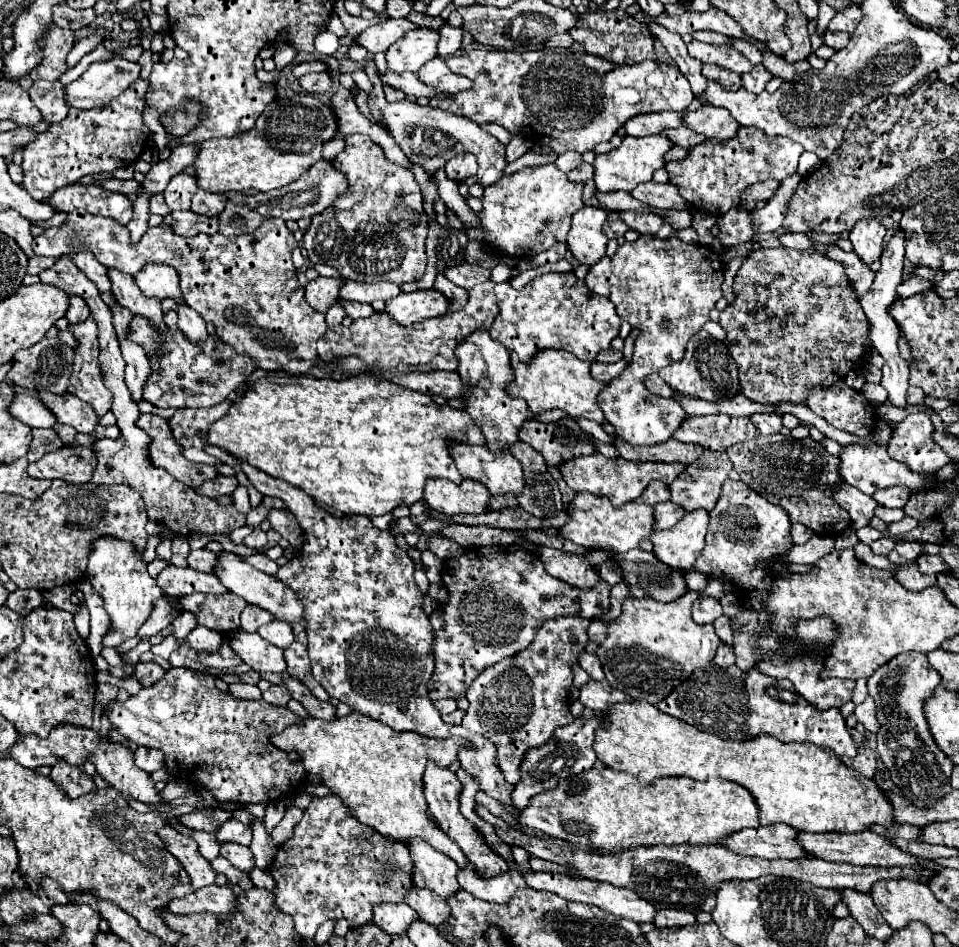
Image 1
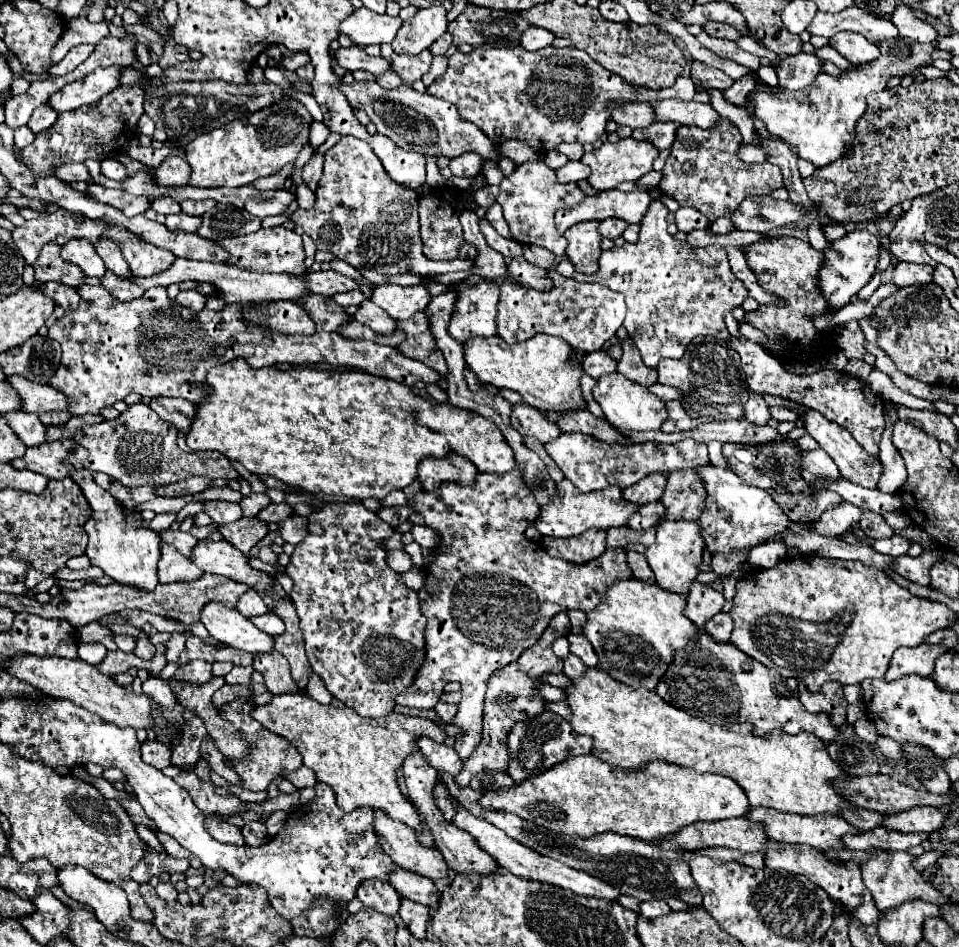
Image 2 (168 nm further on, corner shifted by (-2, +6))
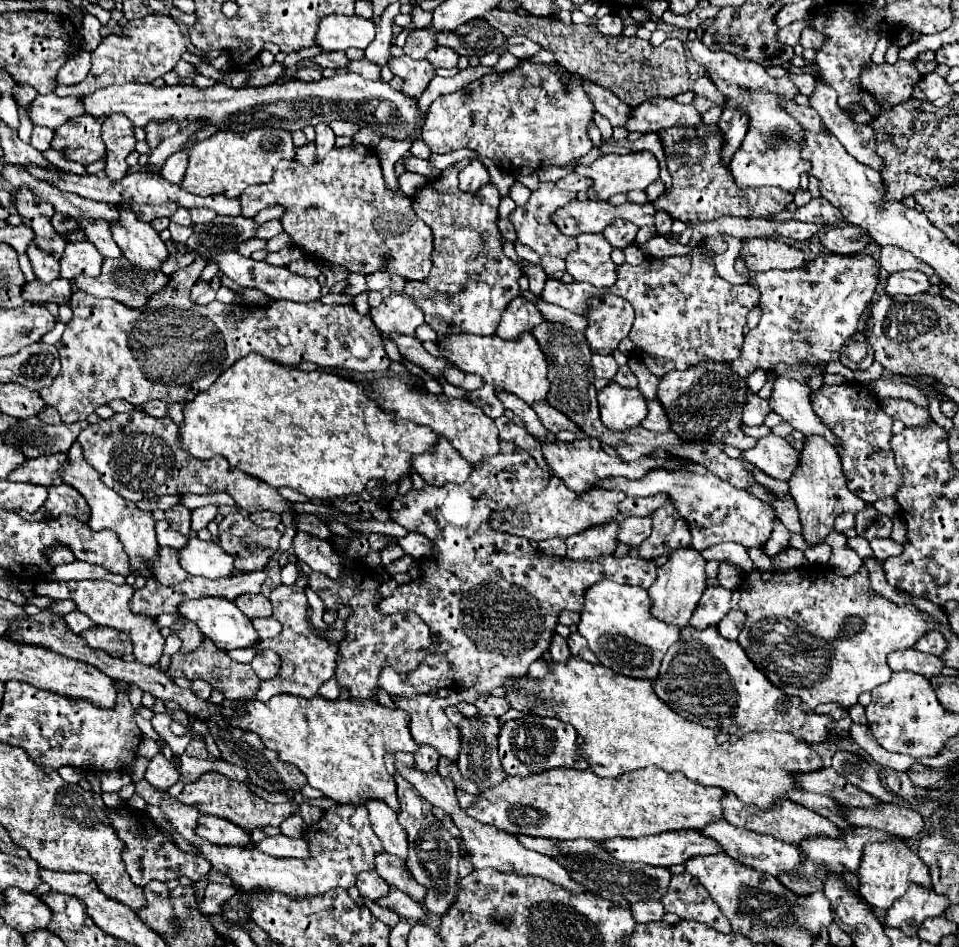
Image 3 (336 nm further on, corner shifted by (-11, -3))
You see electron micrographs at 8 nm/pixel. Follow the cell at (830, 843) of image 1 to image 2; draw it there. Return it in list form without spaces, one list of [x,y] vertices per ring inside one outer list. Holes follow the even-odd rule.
[[[751,808],[745,816],[751,822],[763,822],[767,826],[767,838],[771,840],[779,840],[779,842],[787,842],[787,844],[809,844],[821,850],[841,850],[841,836],[851,832],[851,834],[859,834],[859,830],[851,824],[847,824],[841,816],[839,818],[831,818],[831,814],[821,814],[821,816],[799,816],[799,814],[787,814],[787,812],[779,812],[779,810],[767,810],[767,808]]]

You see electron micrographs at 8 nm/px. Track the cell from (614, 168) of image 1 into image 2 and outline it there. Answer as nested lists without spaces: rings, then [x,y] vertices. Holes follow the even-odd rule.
[[[625,138],[625,140],[619,140],[617,144],[605,142],[599,148],[591,150],[591,152],[585,152],[583,158],[581,158],[581,162],[591,168],[591,176],[587,178],[587,182],[595,190],[611,190],[611,188],[615,188],[617,184],[621,184],[625,180],[637,180],[643,174],[651,172],[653,160],[657,156],[659,156],[659,150],[651,142],[647,142],[647,140],[635,140],[635,138]]]

